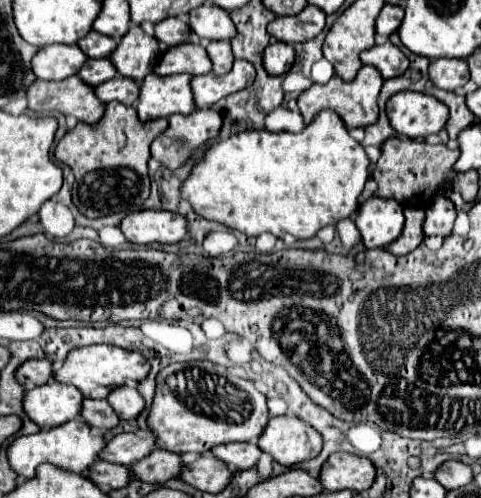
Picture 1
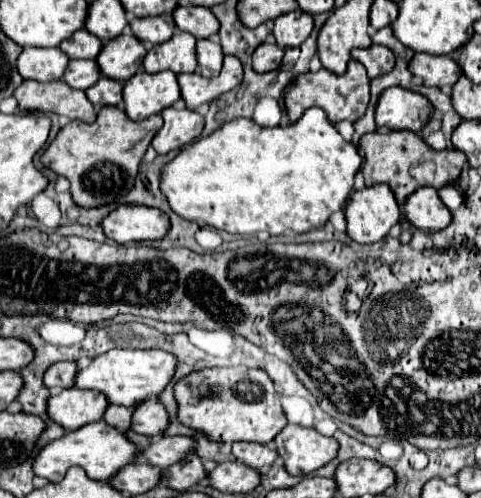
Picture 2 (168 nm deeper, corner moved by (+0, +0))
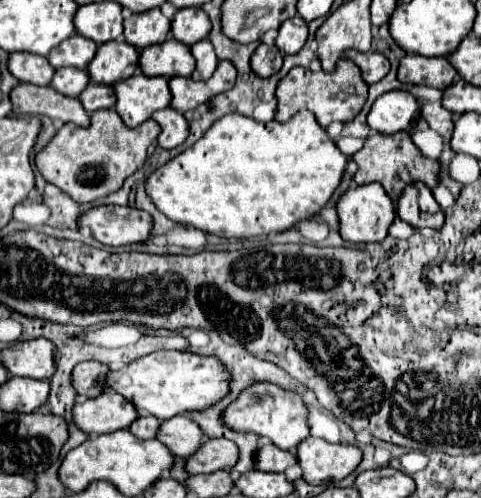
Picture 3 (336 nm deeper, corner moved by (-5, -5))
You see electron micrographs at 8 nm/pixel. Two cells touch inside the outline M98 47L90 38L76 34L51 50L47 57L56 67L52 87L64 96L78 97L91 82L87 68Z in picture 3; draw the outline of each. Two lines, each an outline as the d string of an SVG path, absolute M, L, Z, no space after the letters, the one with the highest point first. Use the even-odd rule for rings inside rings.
M76 34L56 46L47 57L56 69L73 67L87 71L98 47L99 45L90 38Z
M64 67L56 69L51 85L64 96L78 97L90 82L91 78L88 71L80 68Z

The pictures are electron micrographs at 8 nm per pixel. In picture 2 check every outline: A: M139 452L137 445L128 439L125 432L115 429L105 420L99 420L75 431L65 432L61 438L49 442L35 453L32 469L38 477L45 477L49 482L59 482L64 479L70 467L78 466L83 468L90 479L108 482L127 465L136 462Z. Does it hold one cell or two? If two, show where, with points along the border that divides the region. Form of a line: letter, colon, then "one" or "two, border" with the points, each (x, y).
A: one

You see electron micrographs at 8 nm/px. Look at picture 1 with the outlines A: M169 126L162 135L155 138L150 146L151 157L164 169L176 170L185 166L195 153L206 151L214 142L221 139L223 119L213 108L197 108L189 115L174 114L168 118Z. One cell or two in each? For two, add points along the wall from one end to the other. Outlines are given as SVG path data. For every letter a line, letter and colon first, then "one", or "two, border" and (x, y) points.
A: one

